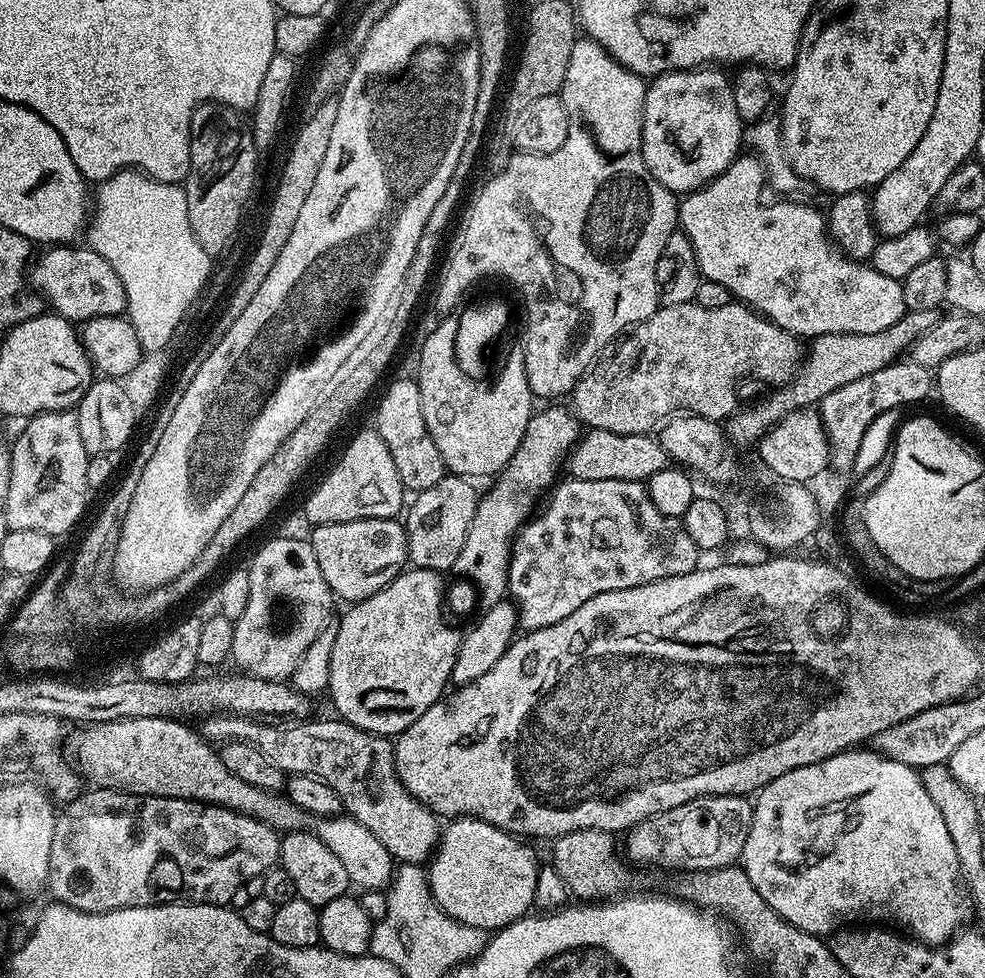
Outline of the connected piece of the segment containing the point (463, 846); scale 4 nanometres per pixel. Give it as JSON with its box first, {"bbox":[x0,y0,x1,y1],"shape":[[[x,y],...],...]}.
{"bbox":[426,818,540,934],"shape":[[[456,818],[445,823],[426,864],[432,901],[449,920],[481,928],[485,934],[529,915],[540,868],[535,854],[524,844],[523,839],[485,820]]]}

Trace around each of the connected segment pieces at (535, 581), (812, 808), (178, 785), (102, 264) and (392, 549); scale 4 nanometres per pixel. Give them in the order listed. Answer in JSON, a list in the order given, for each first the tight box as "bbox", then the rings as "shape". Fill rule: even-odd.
[{"bbox":[508,479,702,632],"shape":[[[565,479],[565,484],[551,489],[552,497],[548,500],[548,505],[519,529],[518,535],[512,541],[511,556],[508,562],[508,592],[511,599],[518,605],[518,620],[521,625],[525,624],[528,632],[533,632],[539,628],[554,626],[556,622],[562,622],[574,610],[578,610],[583,603],[588,603],[598,595],[606,595],[608,592],[620,591],[623,588],[633,588],[634,586],[646,586],[652,582],[668,579],[671,576],[681,576],[687,572],[696,571],[701,563],[702,553],[694,546],[694,538],[686,534],[686,530],[673,517],[663,516],[654,506],[654,502],[648,497],[647,487],[639,480],[599,480],[598,482],[586,482],[585,480]]]},{"bbox":[742,750,966,946],"shape":[[[845,750],[837,756],[826,758],[820,764],[790,770],[782,774],[782,778],[774,778],[774,782],[759,789],[754,800],[752,825],[742,857],[744,873],[750,878],[750,882],[754,882],[754,890],[762,894],[764,901],[782,919],[812,936],[824,938],[857,922],[887,922],[889,925],[899,926],[905,933],[911,934],[923,943],[939,946],[956,935],[961,927],[960,919],[964,916],[964,900],[966,904],[966,888],[960,876],[958,853],[954,850],[954,842],[950,842],[950,830],[946,830],[946,822],[942,822],[942,814],[938,814],[938,806],[934,806],[930,794],[924,789],[917,769],[881,756],[875,750],[860,751],[864,750]]]},{"bbox":[72,715,306,833],"shape":[[[159,715],[87,725],[83,729],[84,733],[73,740],[72,752],[80,763],[81,774],[92,783],[89,785],[130,792],[138,796],[173,796],[183,800],[199,800],[205,804],[218,804],[221,808],[229,808],[243,816],[252,816],[281,833],[295,832],[305,827],[306,813],[298,806],[294,806],[287,795],[264,792],[242,782],[240,778],[230,774],[230,770],[226,770],[213,745],[201,739],[193,729],[192,733],[184,725],[175,724],[168,719],[172,718],[163,718]]]},{"bbox":[26,246,130,322],"shape":[[[52,246],[30,264],[26,280],[44,295],[55,315],[73,322],[92,320],[96,316],[118,316],[129,307],[130,297],[114,274],[114,266],[89,247]],[[124,308],[124,309],[123,309]]]},{"bbox":[308,519,408,604],"shape":[[[356,519],[354,522],[346,523],[326,523],[315,525],[312,529],[312,534],[308,536],[308,541],[311,548],[314,550],[315,561],[318,562],[319,570],[322,572],[322,576],[326,579],[327,586],[333,592],[333,595],[340,601],[344,600],[343,603],[353,604],[358,601],[364,601],[371,594],[376,594],[378,590],[382,590],[399,575],[401,569],[405,567],[408,560],[408,536],[405,525],[397,519]]]}]

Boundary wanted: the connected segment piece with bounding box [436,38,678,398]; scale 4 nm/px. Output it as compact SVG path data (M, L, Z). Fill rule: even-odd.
M591 38L576 39L574 50L570 50L570 63L566 65L566 78L558 93L568 115L568 133L566 134L566 142L562 142L562 150L554 150L554 154L546 154L545 156L536 156L532 152L521 152L511 156L508 159L508 165L501 172L488 178L492 180L486 181L477 190L476 197L468 204L468 209L466 209L466 204L463 209L463 212L465 211L464 217L460 220L460 229L456 233L454 233L455 231L451 233L451 236L453 235L452 241L450 241L451 236L447 241L449 252L444 256L444 265L440 268L440 281L436 284L437 310L440 311L440 314L451 313L455 309L452 307L467 294L468 287L478 283L483 276L505 276L514 287L520 288L520 296L524 299L524 345L522 345L522 351L526 366L526 382L530 382L533 397L567 397L571 393L572 387L584 377L584 373L596 363L598 357L605 351L603 348L608 343L611 345L621 335L620 327L623 324L635 326L641 320L653 316L658 307L656 267L660 264L660 256L662 260L669 247L668 235L672 232L672 224L674 228L677 223L678 216L674 211L673 193L648 175L648 167L640 149L642 146L645 87L645 77L634 74L629 68L623 68L598 41Z

